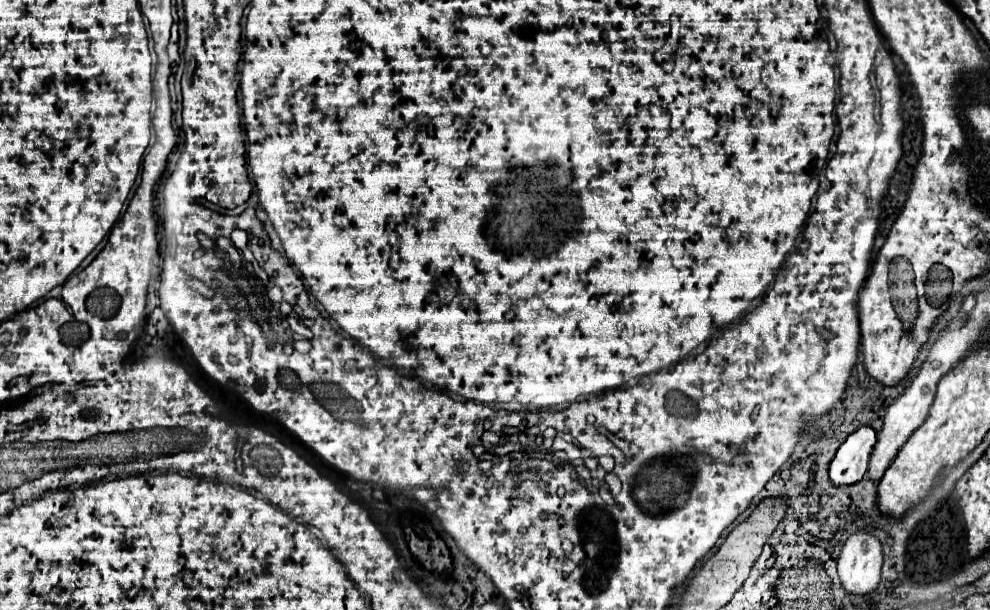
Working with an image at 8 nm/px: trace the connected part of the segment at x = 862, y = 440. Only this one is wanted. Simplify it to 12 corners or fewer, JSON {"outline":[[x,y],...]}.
{"outline":[[862,425],[830,463],[834,485],[858,483],[876,431]]}

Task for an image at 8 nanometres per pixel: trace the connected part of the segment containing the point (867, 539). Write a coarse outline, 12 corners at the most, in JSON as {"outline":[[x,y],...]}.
{"outline":[[854,531],[842,545],[838,575],[848,593],[872,593],[882,543]]}

